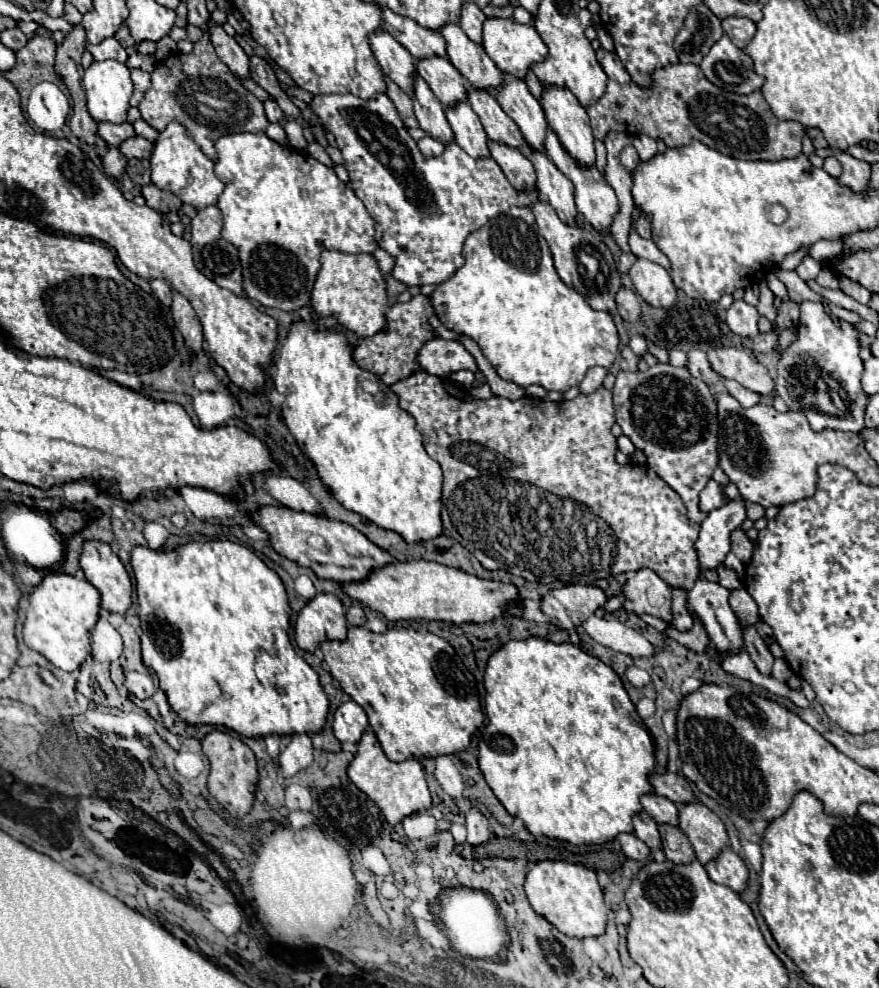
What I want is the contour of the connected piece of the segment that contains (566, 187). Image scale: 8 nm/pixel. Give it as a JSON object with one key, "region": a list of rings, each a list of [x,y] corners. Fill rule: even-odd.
{"region":[[[524,149],[526,157],[534,163],[536,175],[538,175],[538,193],[540,199],[554,207],[558,217],[562,221],[570,221],[570,225],[576,225],[578,209],[574,205],[574,185],[572,181],[558,171],[558,167],[544,155],[532,149]]]}

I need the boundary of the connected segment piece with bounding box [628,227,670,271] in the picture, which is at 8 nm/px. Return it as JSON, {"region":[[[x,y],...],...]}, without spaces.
{"region":[[[634,227],[630,229],[630,239],[628,239],[628,243],[630,243],[630,251],[632,251],[636,257],[650,259],[650,261],[658,263],[658,265],[662,265],[662,267],[666,267],[666,269],[670,271],[670,261],[668,261],[666,255],[656,247],[656,243],[654,243],[652,239],[640,237]]]}

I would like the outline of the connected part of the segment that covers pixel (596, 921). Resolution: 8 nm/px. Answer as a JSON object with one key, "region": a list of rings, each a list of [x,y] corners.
{"region":[[[540,861],[530,867],[524,891],[532,909],[568,937],[598,937],[606,929],[604,895],[592,869],[566,861]]]}

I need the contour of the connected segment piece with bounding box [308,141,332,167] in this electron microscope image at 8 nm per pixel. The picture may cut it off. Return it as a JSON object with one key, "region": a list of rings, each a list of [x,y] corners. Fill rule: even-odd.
{"region":[[[316,141],[314,143],[310,143],[310,147],[308,147],[308,153],[314,157],[314,159],[318,159],[320,163],[324,163],[324,165],[332,165],[332,159],[328,157],[328,153],[324,151],[324,147],[322,145],[318,145]]]}

